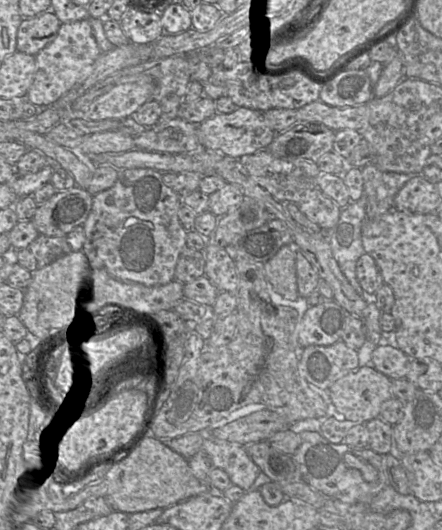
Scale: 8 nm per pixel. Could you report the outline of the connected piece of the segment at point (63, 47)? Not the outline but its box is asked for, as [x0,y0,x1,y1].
[26,20,100,107]

